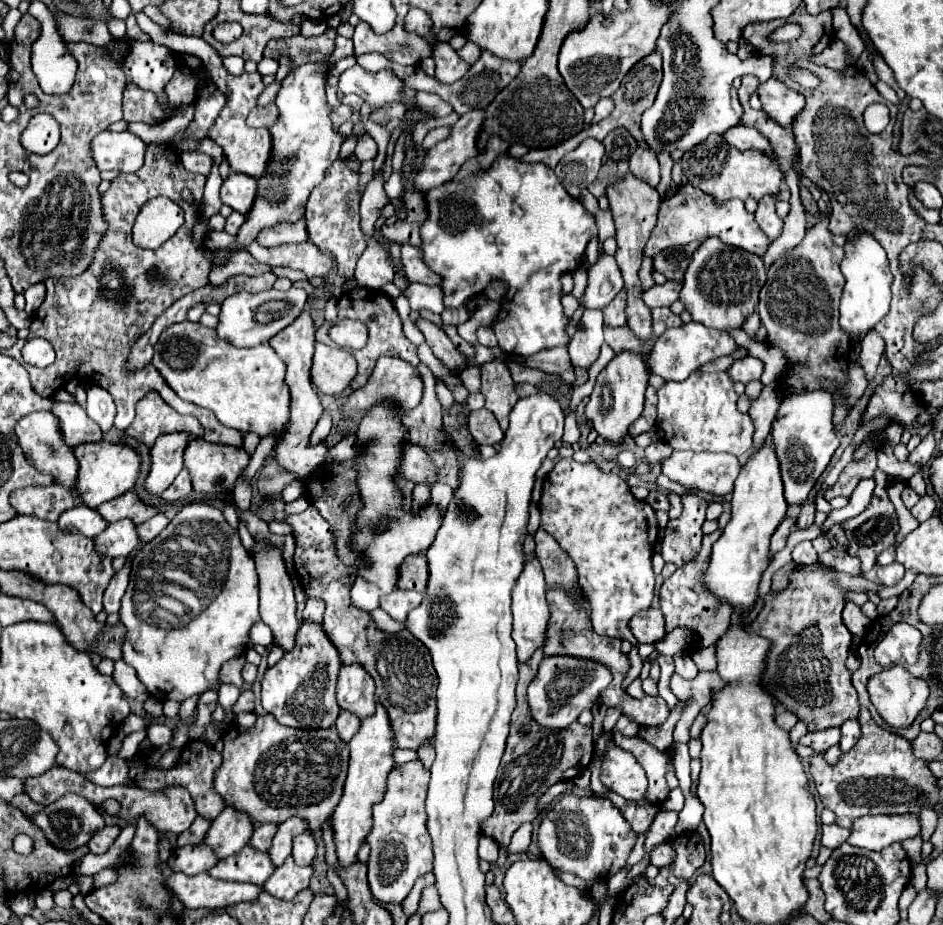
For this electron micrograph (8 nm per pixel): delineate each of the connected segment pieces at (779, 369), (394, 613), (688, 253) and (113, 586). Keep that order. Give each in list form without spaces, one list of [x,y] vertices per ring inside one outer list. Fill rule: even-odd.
[[[742,328],[729,330],[728,333],[738,345],[745,347],[749,351],[749,355],[757,357],[764,362],[764,371],[760,378],[763,386],[775,382],[784,373],[786,359],[780,348],[768,343],[758,344]]]
[[[396,588],[394,592],[382,596],[382,600],[380,600],[380,608],[386,610],[394,620],[404,622],[406,616],[408,616],[408,612],[420,606],[422,598],[424,598],[424,596],[422,596],[420,592],[414,592],[414,590],[400,590],[400,588]]]
[[[688,244],[688,246],[674,246],[674,248],[666,248],[662,250],[658,256],[654,256],[654,270],[662,272],[668,280],[676,280],[682,282],[684,280],[684,272],[696,252],[698,244]]]
[[[132,556],[128,558],[124,570],[120,570],[120,572],[114,574],[114,580],[110,580],[110,584],[108,584],[106,592],[104,592],[104,610],[106,610],[106,614],[118,612],[120,606],[122,606],[122,596],[126,594],[126,586],[128,586],[130,562],[132,562]]]

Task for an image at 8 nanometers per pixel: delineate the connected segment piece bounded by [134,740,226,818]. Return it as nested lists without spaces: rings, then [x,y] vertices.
[[[188,740],[172,768],[148,768],[146,772],[138,774],[134,782],[138,788],[144,788],[144,790],[162,790],[172,784],[184,786],[194,796],[198,814],[204,818],[216,818],[226,806],[222,796],[214,790],[214,772],[220,768],[220,764],[222,764],[222,754],[218,750],[214,750],[212,744],[208,744],[204,740]]]

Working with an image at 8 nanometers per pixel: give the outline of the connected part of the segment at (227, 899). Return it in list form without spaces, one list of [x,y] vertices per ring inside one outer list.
[[[174,872],[168,878],[168,888],[178,894],[186,908],[228,908],[238,902],[254,902],[264,890],[248,882],[216,880],[208,872],[196,876]]]

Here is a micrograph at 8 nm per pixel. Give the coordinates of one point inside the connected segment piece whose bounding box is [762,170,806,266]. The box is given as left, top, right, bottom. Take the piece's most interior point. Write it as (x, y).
(794, 228)

